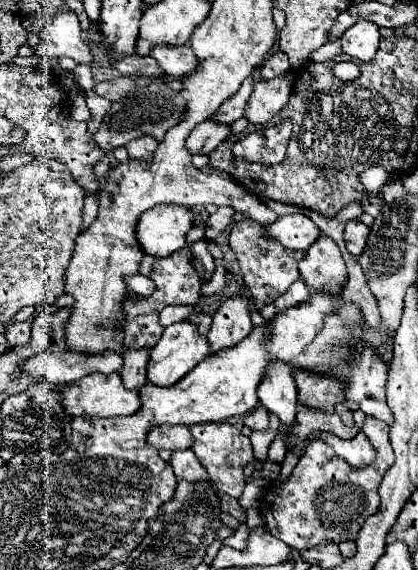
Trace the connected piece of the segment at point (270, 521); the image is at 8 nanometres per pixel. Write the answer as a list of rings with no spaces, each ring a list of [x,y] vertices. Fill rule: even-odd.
[[[366,417],[364,433],[376,449],[376,459],[364,469],[350,467],[342,457],[334,459],[336,453],[324,441],[310,441],[292,475],[284,483],[272,485],[264,493],[262,517],[268,531],[276,539],[284,541],[296,551],[306,551],[326,543],[356,541],[364,521],[378,511],[378,483],[394,465],[394,451],[390,449],[388,441],[388,425],[380,419]],[[318,463],[326,463],[326,467],[318,467]]]

